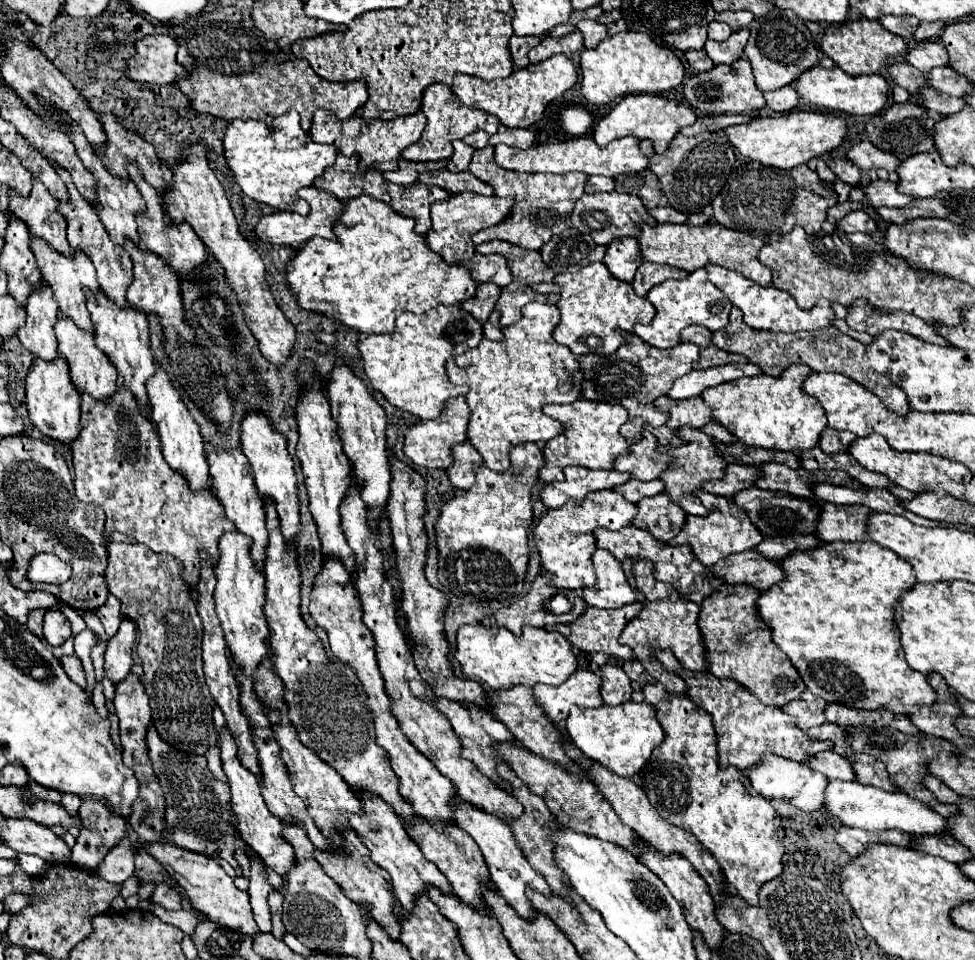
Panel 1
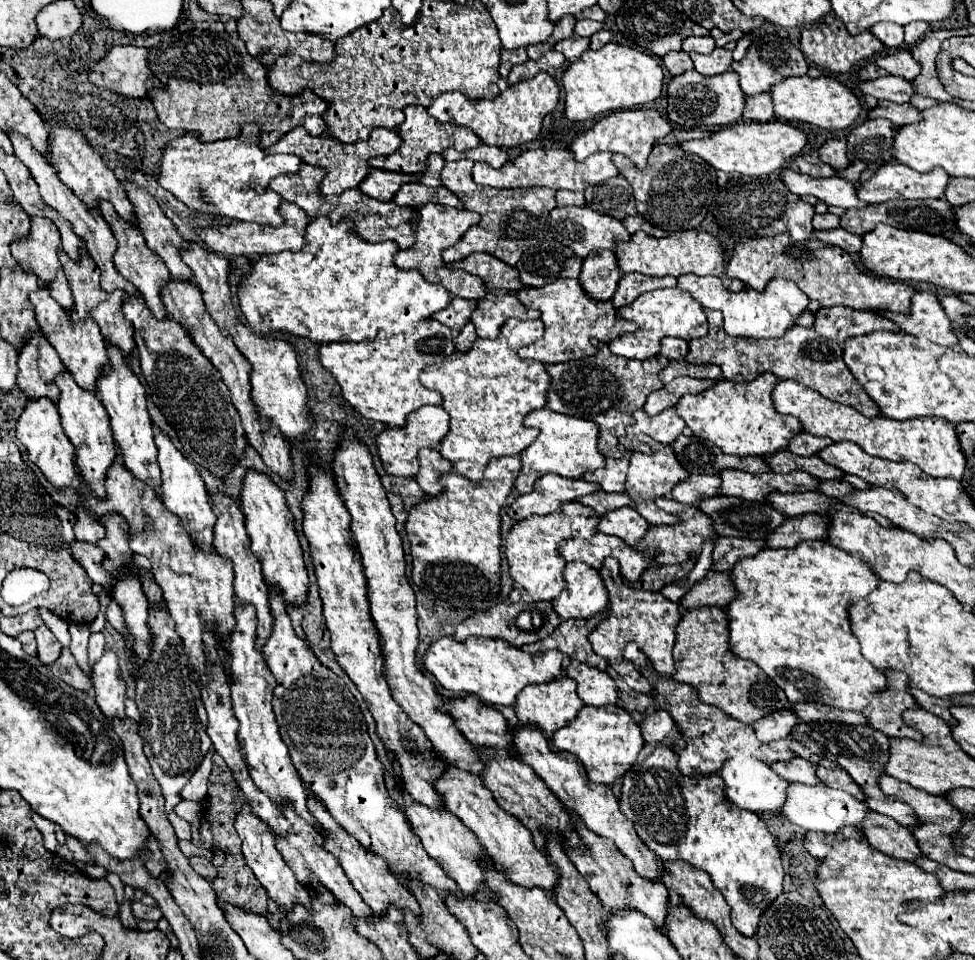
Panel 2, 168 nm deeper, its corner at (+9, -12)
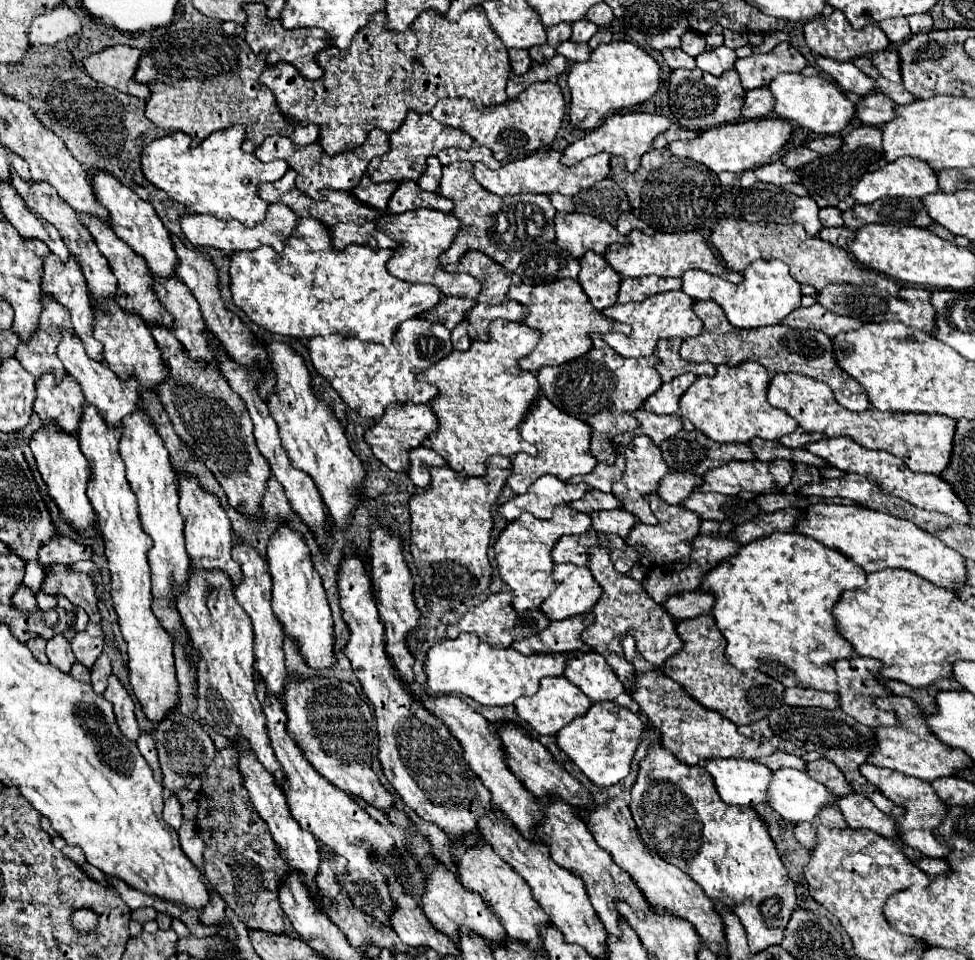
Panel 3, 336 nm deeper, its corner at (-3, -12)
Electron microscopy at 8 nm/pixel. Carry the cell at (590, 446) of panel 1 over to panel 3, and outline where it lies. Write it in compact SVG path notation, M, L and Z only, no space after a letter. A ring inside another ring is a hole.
M543 394L535 400L535 408L531 408L531 414L527 412L527 420L523 420L523 424L519 424L519 434L521 434L521 438L525 438L527 442L537 446L537 456L533 458L533 456L521 452L521 454L515 454L515 458L511 460L513 468L511 468L511 476L507 478L507 486L515 494L527 492L527 488L543 474L551 474L551 476L567 482L573 476L583 476L583 474L591 472L597 464L597 460L589 452L591 428L585 422L555 408Z

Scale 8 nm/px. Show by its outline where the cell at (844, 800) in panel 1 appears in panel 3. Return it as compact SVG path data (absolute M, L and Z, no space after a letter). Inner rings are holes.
M795 768L775 770L771 788L767 790L767 804L789 822L811 822L819 808L837 800L839 796Z

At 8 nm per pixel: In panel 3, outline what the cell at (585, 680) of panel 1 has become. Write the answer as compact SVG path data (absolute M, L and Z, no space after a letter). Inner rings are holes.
M553 676L553 678L543 678L541 686L535 696L531 698L519 698L515 700L515 712L537 732L537 734L557 734L565 724L569 724L573 718L583 716L591 702L589 698L575 686L571 684L565 676Z

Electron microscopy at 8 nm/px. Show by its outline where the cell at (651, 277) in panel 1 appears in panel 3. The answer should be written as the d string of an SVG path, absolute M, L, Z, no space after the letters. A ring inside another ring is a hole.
M645 276L645 278L621 278L617 302L641 302L659 292L681 290L681 278L661 278L661 276Z

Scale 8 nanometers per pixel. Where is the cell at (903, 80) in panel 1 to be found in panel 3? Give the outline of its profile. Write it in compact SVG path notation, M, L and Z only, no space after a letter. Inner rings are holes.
M859 56L859 58L855 58L855 60L853 60L853 64L855 64L861 72L865 72L867 76L871 76L873 80L875 80L875 78L879 78L879 70L871 64L871 60L869 60L867 56Z

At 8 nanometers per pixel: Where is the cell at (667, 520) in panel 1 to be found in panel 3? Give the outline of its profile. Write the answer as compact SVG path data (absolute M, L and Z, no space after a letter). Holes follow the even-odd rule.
M615 508L615 510L603 510L603 512L591 512L591 528L595 532L603 534L617 534L621 538L627 536L627 532L637 524L635 516L629 512Z

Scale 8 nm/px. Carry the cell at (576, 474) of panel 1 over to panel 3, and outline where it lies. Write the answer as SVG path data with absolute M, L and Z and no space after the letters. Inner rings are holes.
M541 476L535 480L535 484L531 484L531 488L525 494L515 496L509 502L501 504L497 512L499 512L499 516L503 516L505 520L511 522L511 520L519 518L525 508L535 518L549 520L555 506L579 500L579 498L583 498L585 492L587 492L587 486L583 482L569 484L569 482L557 480L555 476Z

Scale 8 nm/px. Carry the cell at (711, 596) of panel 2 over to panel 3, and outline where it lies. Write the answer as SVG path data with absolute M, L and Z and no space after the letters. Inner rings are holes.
M701 590L693 592L683 592L679 596L671 596L665 600L663 608L669 612L671 618L675 620L685 620L685 618L695 618L701 614L709 614L713 606L713 596Z

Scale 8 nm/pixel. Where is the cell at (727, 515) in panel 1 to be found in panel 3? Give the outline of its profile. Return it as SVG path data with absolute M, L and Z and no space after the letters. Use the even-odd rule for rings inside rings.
M657 494L647 496L651 510L655 514L655 518L659 520L659 524L655 526L647 526L647 524L635 524L635 528L631 528L631 532L625 538L627 546L641 546L641 564L643 566L653 566L653 564L667 564L673 560L681 560L691 552L691 544L687 540L691 540L693 536L699 534L699 516L695 516L695 512L687 512L681 506L669 506L665 504Z

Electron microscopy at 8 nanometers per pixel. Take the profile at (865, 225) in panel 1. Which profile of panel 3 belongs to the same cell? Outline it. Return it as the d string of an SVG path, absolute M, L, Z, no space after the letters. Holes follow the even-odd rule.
M837 226L837 228L823 228L819 232L819 238L821 240L827 240L835 246L841 246L841 248L847 248L847 240L851 240L853 236L853 230L849 230L847 226Z

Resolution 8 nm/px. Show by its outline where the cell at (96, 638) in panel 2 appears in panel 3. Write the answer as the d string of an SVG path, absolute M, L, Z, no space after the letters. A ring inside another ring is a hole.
M101 654L91 668L91 688L93 688L93 692L97 692L97 694L105 692L109 674L111 674L111 662L105 654Z

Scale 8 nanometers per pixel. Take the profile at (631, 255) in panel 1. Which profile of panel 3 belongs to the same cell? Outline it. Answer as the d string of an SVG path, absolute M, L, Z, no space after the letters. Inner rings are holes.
M595 252L583 254L577 282L581 284L583 292L589 296L591 304L599 312L617 302L619 280L621 280L619 274L607 266L607 262L601 254L595 254Z

